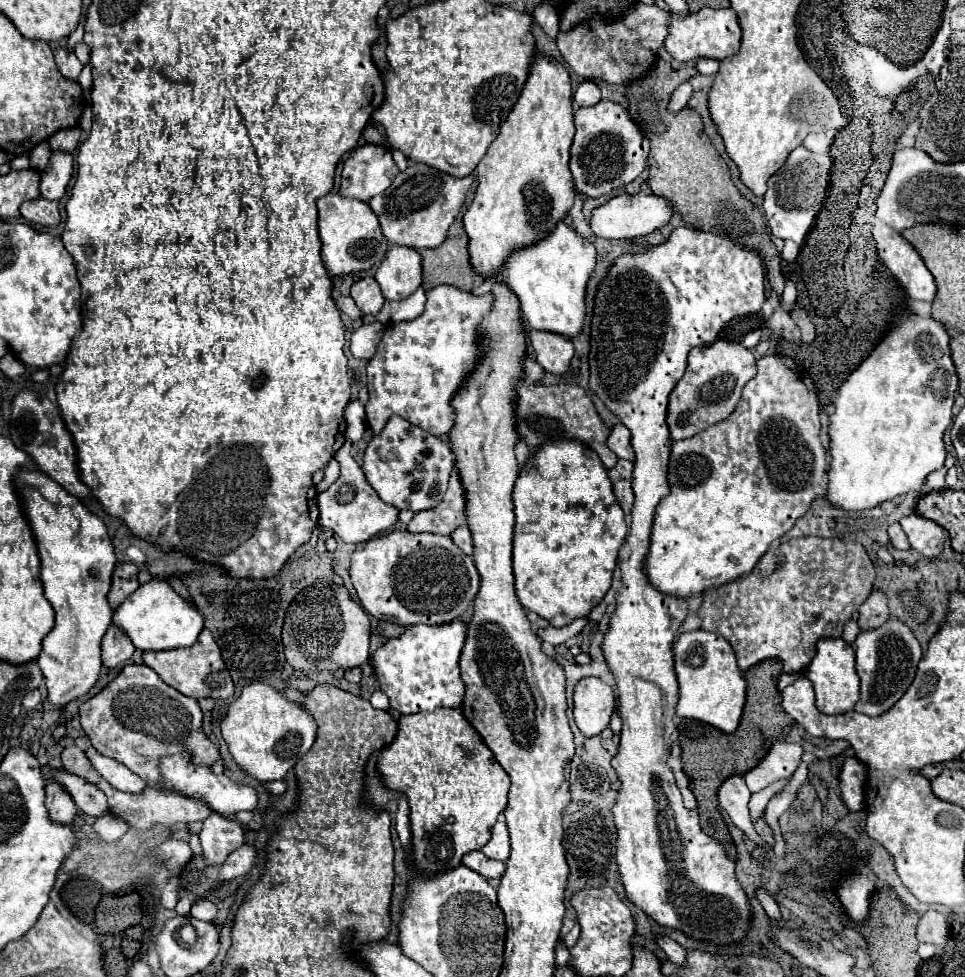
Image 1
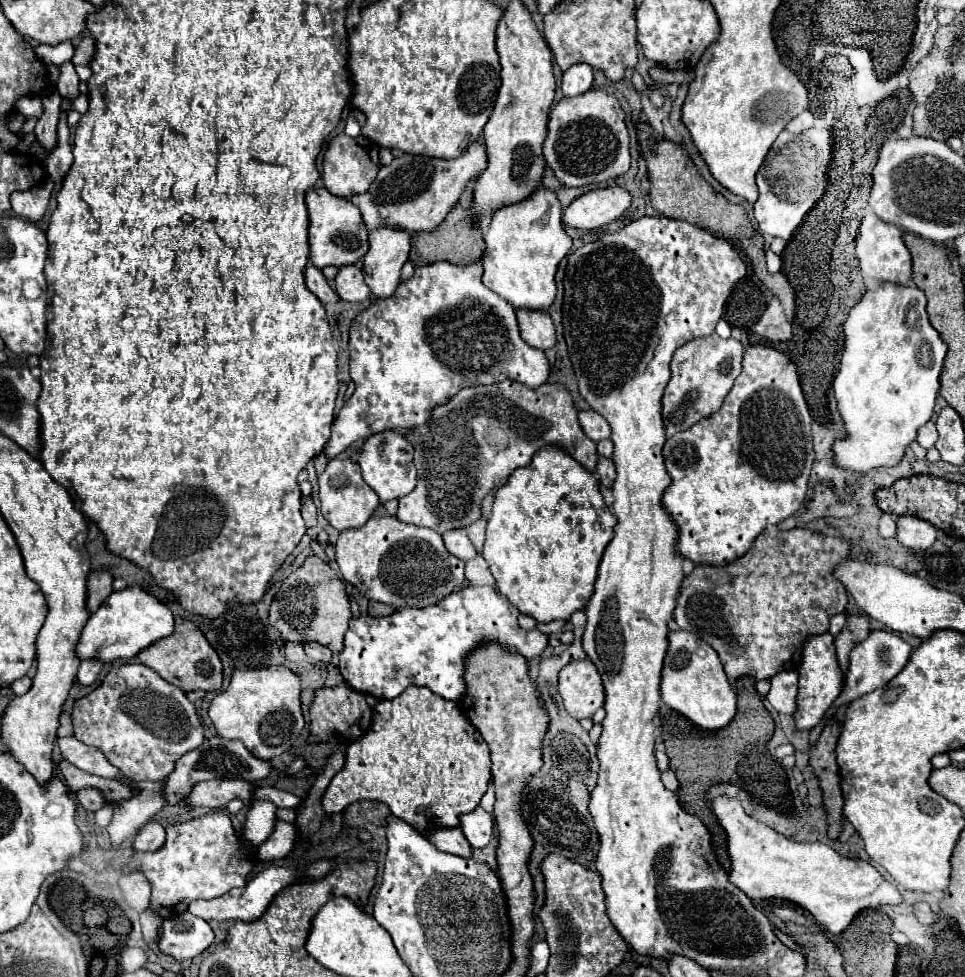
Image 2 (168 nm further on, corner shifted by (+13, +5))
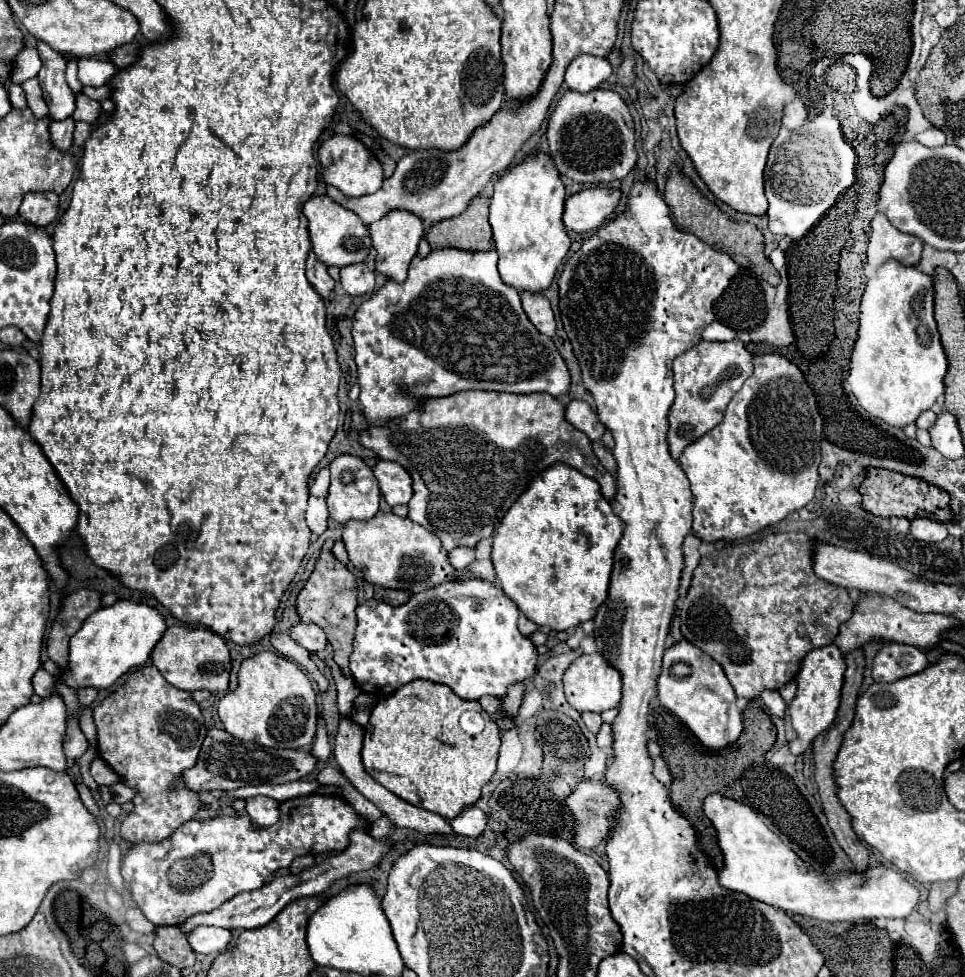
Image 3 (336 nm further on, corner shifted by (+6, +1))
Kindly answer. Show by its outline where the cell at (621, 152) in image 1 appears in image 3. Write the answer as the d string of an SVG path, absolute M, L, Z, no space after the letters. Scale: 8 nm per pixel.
M595 88L593 92L587 92L587 94L567 90L549 120L547 142L549 142L549 154L559 174L579 184L607 184L613 180L621 180L633 170L637 162L635 128L633 128L633 118L629 114L629 108L617 92L605 90L605 88Z

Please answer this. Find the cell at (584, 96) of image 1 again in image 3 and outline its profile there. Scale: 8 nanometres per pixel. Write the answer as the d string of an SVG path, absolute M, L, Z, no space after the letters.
M581 54L577 56L565 74L565 82L575 92L591 92L599 88L601 82L605 82L611 76L611 64L605 58Z

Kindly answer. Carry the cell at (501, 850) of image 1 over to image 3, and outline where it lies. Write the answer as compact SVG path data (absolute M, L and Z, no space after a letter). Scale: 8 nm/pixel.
M475 806L463 810L453 822L451 822L453 830L457 830L457 834L467 836L467 838L479 838L485 832L487 826L487 814Z

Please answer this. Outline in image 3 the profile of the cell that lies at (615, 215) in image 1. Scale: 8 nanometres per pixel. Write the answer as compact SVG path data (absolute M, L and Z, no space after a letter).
M589 188L565 200L563 222L573 232L593 232L603 226L617 210L621 190L615 188Z

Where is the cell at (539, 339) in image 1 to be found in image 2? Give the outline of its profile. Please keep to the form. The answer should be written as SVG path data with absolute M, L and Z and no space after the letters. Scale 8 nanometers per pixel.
M516 310L518 326L522 330L522 338L530 342L530 346L538 346L548 350L554 346L554 324L548 312L544 310Z

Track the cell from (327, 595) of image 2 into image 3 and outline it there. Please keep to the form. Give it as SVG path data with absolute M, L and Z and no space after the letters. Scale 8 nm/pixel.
M325 540L323 548L321 548L321 554L315 562L313 574L309 576L309 580L305 582L305 586L297 594L295 608L297 608L297 614L299 614L299 622L313 622L313 624L317 624L325 630L327 640L335 650L335 662L341 668L345 668L347 660L349 660L349 654L351 654L353 634L355 634L355 628L357 628L357 616L355 616L357 580L353 576L353 572L349 572L347 566L343 566L331 554L331 546L333 546L333 540Z

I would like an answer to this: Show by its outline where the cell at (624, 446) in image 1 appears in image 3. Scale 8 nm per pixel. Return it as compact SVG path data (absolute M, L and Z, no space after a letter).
M569 402L565 408L565 418L567 422L571 422L577 430L585 432L593 442L601 440L601 436L605 434L605 426L599 422L597 414L591 410L591 406L587 402Z

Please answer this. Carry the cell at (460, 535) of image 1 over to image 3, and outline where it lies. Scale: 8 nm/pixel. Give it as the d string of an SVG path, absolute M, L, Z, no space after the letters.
M457 546L449 552L449 562L457 568L457 570L467 570L473 564L475 558L475 548L467 548L467 546Z

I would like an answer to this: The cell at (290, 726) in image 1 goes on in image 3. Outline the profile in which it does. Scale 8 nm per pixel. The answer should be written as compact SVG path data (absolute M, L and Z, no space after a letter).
M259 652L241 664L239 686L219 700L219 718L237 740L253 740L267 748L305 748L315 738L315 688L295 662L275 652Z

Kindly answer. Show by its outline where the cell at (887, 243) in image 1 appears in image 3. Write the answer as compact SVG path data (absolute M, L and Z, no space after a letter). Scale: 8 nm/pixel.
M883 214L873 216L871 236L865 252L865 274L873 272L887 260L897 260L905 266L917 266L921 260L923 242L917 236L897 230Z

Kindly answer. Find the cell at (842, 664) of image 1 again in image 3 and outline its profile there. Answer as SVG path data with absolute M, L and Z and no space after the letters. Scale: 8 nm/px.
M821 646L811 650L801 664L801 670L797 674L797 696L789 706L793 728L797 730L797 739L789 743L789 750L794 755L802 754L813 742L817 734L829 728L829 724L835 720L837 708L839 708L839 696L843 686L843 674L845 674L845 660L843 652L835 646Z

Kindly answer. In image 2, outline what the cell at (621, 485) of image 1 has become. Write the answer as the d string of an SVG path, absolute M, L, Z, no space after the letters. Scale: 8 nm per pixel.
M598 456L598 466L596 466L596 474L598 474L598 480L602 486L610 488L614 484L614 478L616 478L616 468L614 468L614 462L610 458L604 458L604 456Z

